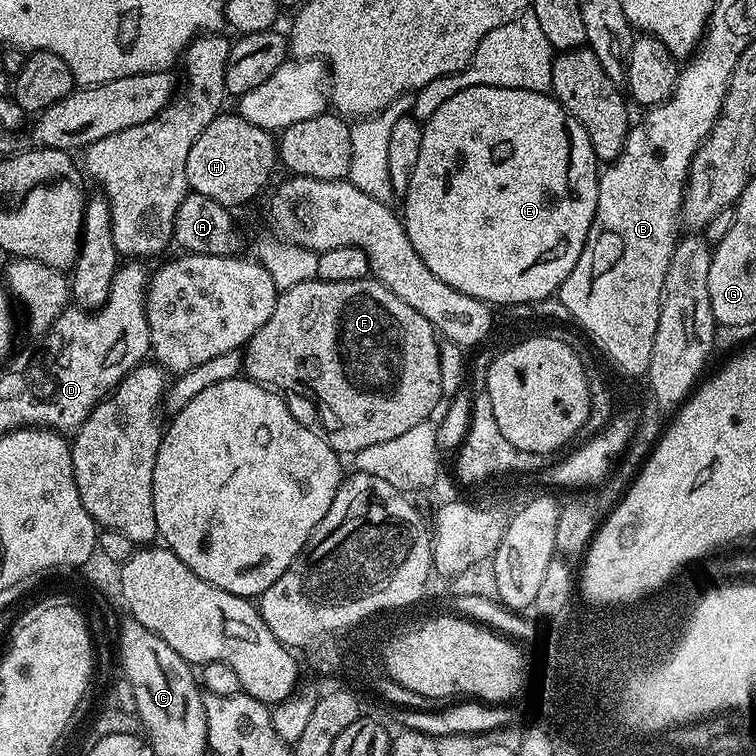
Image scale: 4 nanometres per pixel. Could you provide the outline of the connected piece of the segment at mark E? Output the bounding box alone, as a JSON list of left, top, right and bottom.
[402,86,600,306]

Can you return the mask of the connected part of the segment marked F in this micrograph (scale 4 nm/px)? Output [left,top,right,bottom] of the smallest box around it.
[242,278,442,454]

